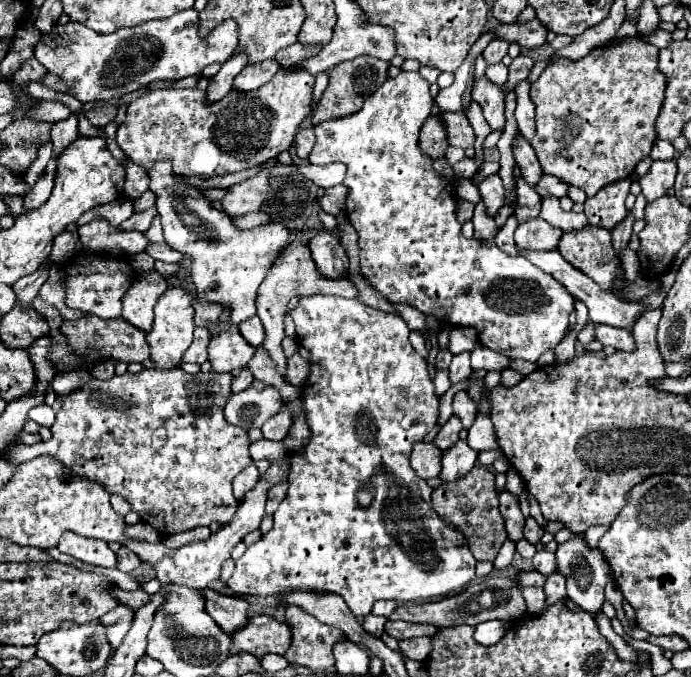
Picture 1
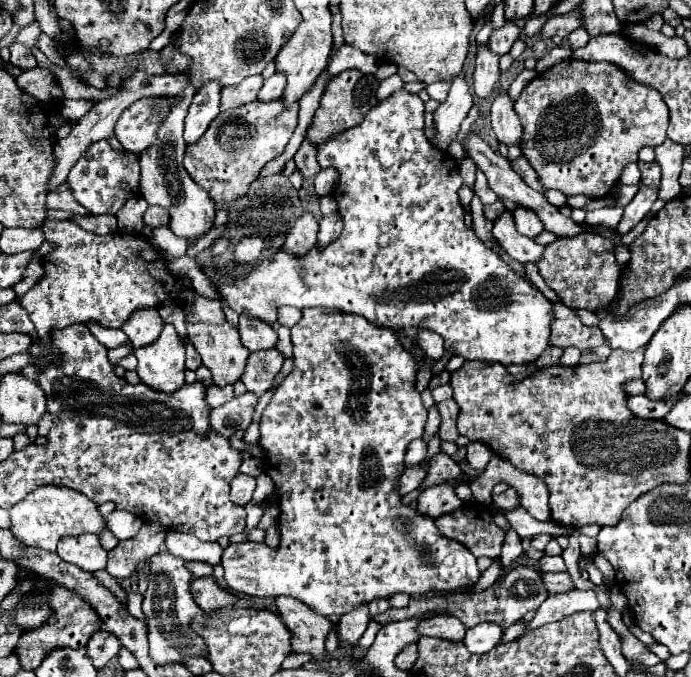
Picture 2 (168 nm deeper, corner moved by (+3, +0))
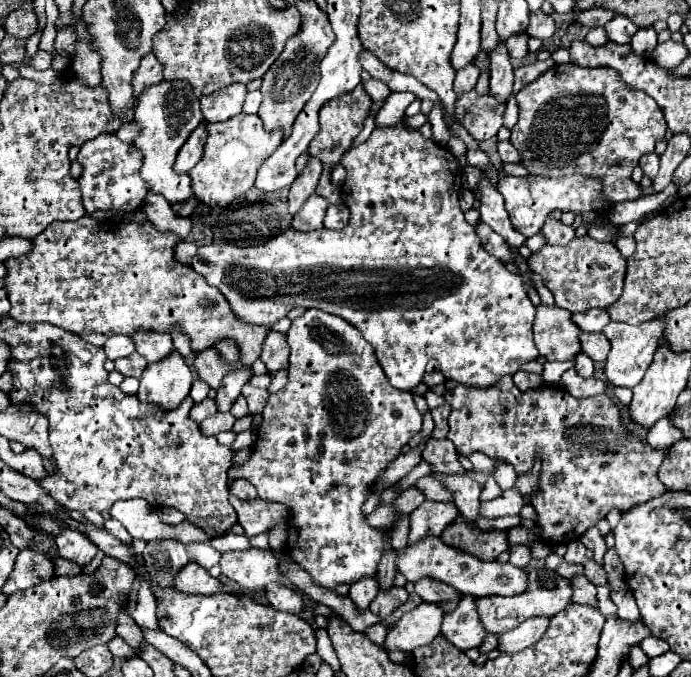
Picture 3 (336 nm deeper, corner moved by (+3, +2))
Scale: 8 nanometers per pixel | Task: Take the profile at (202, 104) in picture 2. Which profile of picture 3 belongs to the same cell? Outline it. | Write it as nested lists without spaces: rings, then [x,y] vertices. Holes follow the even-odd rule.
[[[206,123],[198,125],[188,141],[182,145],[178,157],[176,157],[176,173],[188,173],[200,159],[202,159],[202,149],[204,149],[204,139],[206,139]]]

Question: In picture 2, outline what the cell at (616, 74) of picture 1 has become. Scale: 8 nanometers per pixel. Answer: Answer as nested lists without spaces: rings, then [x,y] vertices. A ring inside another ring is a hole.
[[[568,59],[544,73],[538,73],[522,89],[514,103],[514,111],[524,127],[522,153],[538,173],[544,187],[558,189],[564,195],[586,195],[590,199],[608,195],[614,183],[618,183],[624,165],[638,161],[638,151],[642,147],[660,145],[666,139],[668,127],[668,107],[658,89],[648,89],[648,85],[632,81],[624,69],[608,65],[606,61],[588,63]]]

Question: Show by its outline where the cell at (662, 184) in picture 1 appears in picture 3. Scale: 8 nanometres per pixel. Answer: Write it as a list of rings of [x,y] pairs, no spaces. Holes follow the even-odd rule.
[[[648,153],[648,155],[642,155],[640,157],[640,167],[644,169],[644,175],[648,175],[650,179],[656,177],[658,163],[660,163],[660,157],[656,153]]]

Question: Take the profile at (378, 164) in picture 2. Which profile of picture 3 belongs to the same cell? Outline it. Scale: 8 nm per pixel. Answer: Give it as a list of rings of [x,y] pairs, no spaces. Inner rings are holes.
[[[400,123],[396,127],[384,127],[384,129],[376,127],[374,133],[368,137],[368,141],[364,141],[362,145],[346,151],[342,155],[340,163],[348,171],[348,177],[346,177],[344,187],[342,187],[342,199],[350,207],[350,223],[342,231],[330,231],[330,229],[294,231],[290,227],[290,229],[278,233],[276,237],[272,237],[270,241],[266,241],[262,245],[246,247],[205,245],[198,249],[198,255],[194,257],[192,267],[210,285],[220,289],[220,293],[228,299],[232,311],[242,321],[272,327],[280,317],[288,315],[288,311],[294,309],[296,305],[302,305],[306,309],[314,307],[314,309],[322,309],[330,315],[338,315],[338,317],[346,319],[348,323],[352,323],[354,327],[358,327],[362,331],[364,339],[368,339],[368,343],[374,347],[376,359],[378,359],[380,367],[384,369],[392,387],[402,389],[402,391],[410,391],[412,387],[416,387],[422,381],[424,367],[428,365],[430,359],[438,359],[438,363],[442,367],[442,375],[446,377],[446,381],[456,381],[456,383],[464,383],[468,387],[480,387],[480,389],[496,385],[504,375],[514,375],[516,371],[520,371],[520,367],[524,363],[538,359],[538,349],[536,349],[534,337],[532,337],[532,323],[534,323],[534,317],[536,317],[536,307],[532,305],[532,301],[528,297],[528,291],[524,289],[522,279],[518,275],[514,275],[512,271],[508,271],[500,259],[496,259],[496,257],[492,257],[484,251],[484,247],[480,245],[480,239],[476,235],[476,229],[464,219],[464,213],[462,213],[460,203],[458,203],[460,187],[462,187],[460,165],[458,165],[456,157],[452,153],[448,153],[446,147],[440,147],[432,139],[424,139],[418,131],[408,131],[404,127],[404,123]]]

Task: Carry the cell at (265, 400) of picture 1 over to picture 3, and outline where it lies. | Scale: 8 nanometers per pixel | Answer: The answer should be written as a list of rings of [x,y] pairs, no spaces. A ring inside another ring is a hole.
[[[216,413],[200,423],[200,431],[204,431],[204,435],[218,435],[220,431],[230,431],[234,421],[232,413]]]

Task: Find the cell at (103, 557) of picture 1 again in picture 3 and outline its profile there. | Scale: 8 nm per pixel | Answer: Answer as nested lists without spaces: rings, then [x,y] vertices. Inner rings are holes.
[[[72,529],[62,531],[56,537],[56,545],[60,547],[60,557],[64,557],[68,561],[74,561],[80,567],[88,565],[98,553],[96,545],[92,545],[88,537],[84,537],[78,531],[72,531]]]

